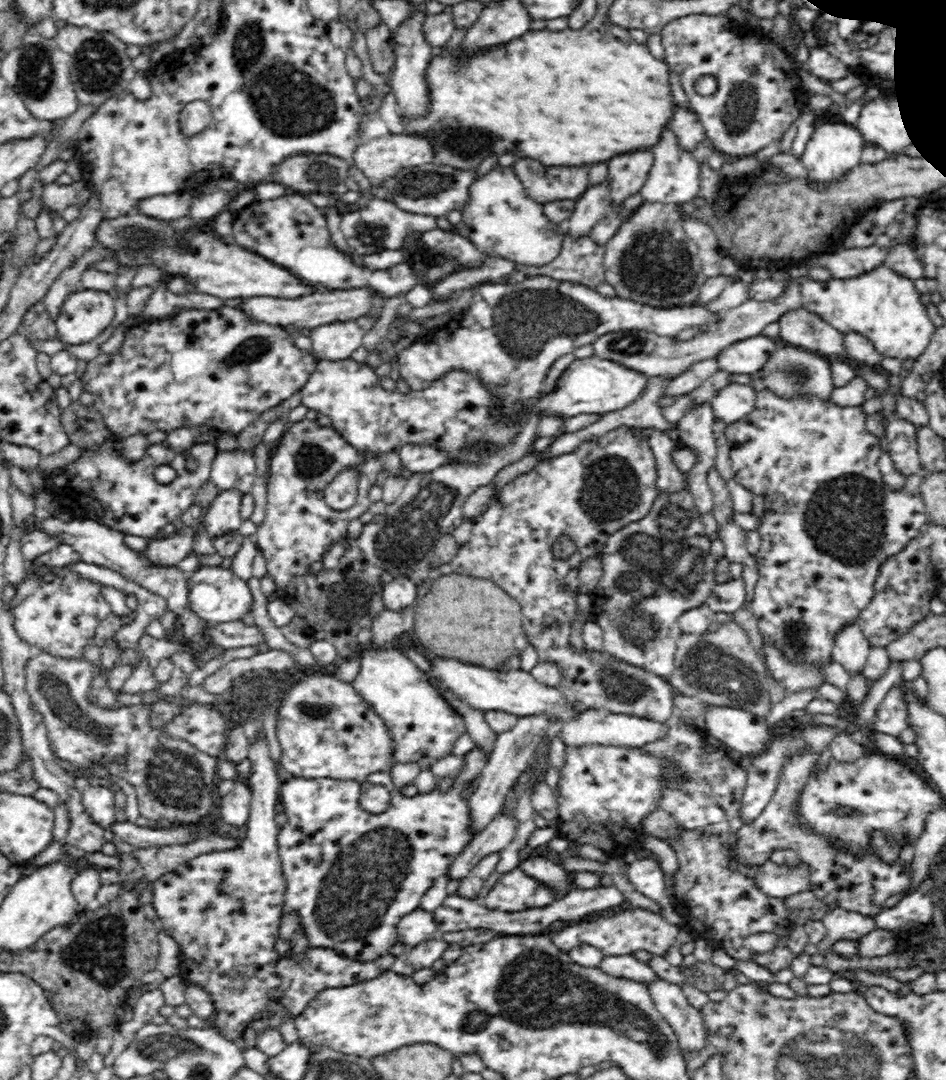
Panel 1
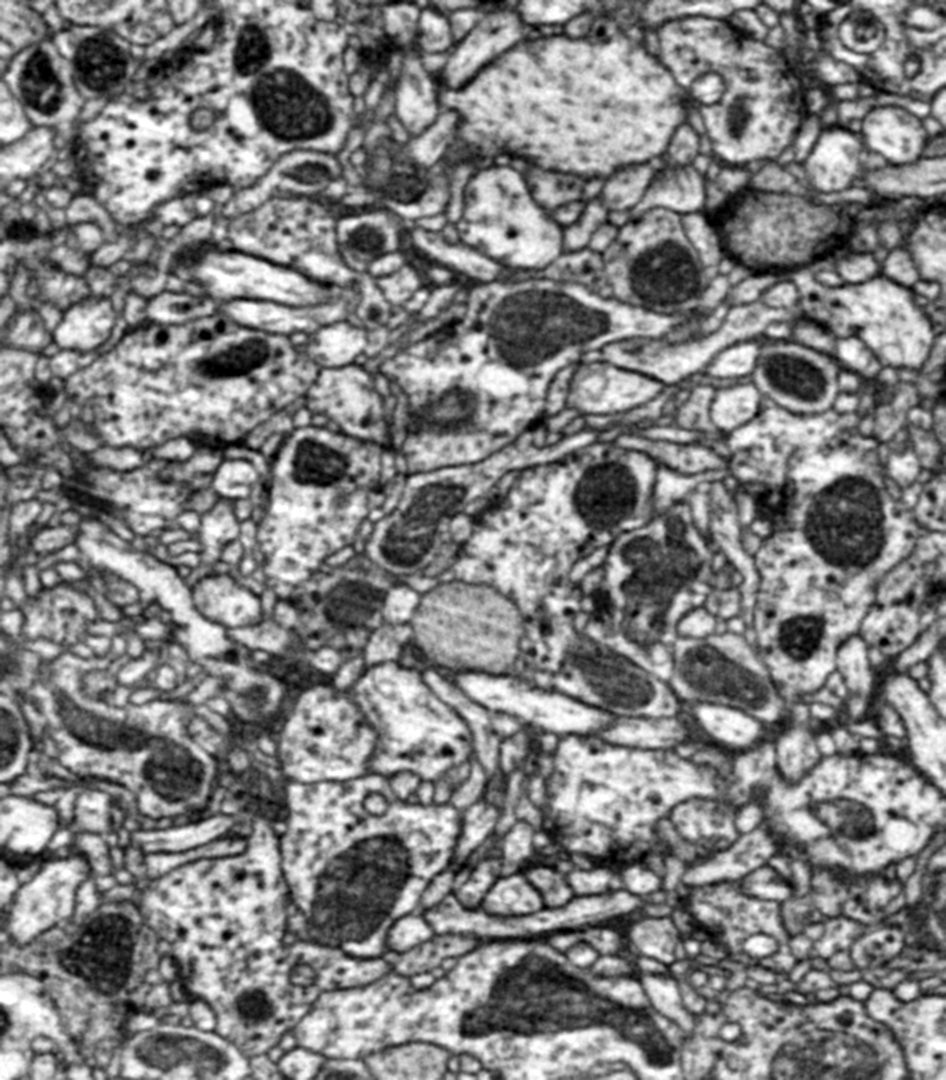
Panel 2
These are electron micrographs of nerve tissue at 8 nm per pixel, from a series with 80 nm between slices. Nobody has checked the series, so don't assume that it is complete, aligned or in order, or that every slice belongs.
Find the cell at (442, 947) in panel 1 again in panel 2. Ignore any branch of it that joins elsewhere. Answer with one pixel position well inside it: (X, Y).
(421, 960)

